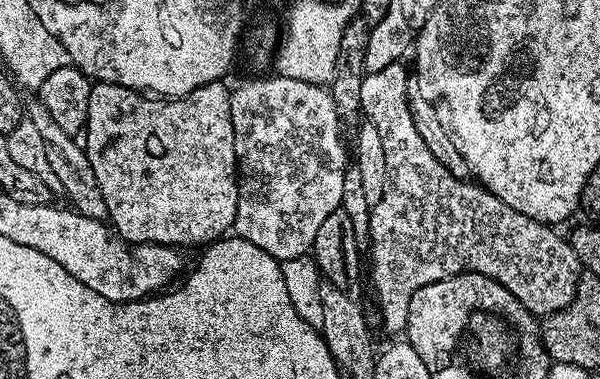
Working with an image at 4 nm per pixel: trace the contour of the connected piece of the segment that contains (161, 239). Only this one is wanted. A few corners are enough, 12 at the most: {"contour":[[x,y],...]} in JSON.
{"contour":[[92,84],[124,242],[206,246],[239,198],[230,88]]}

